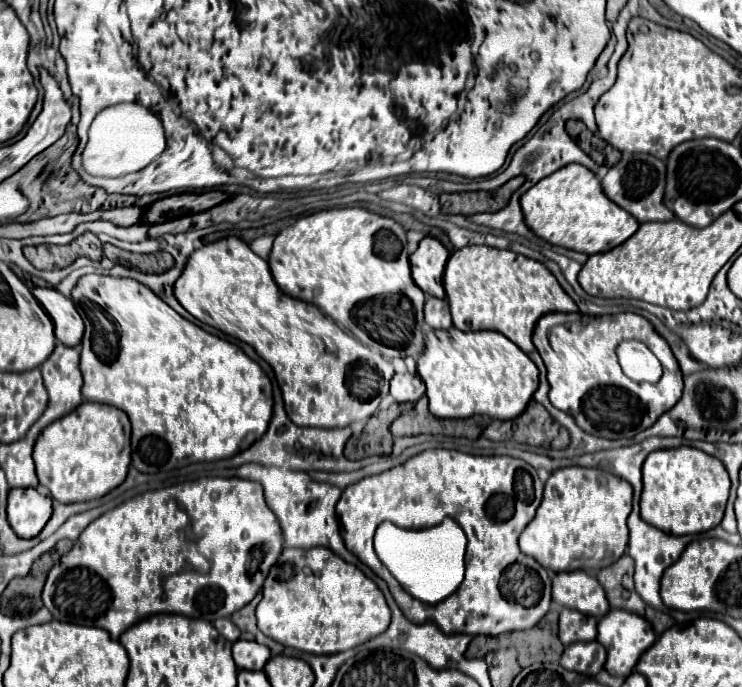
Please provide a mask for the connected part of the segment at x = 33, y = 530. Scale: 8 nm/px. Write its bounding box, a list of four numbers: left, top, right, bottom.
[8,489,52,539]

